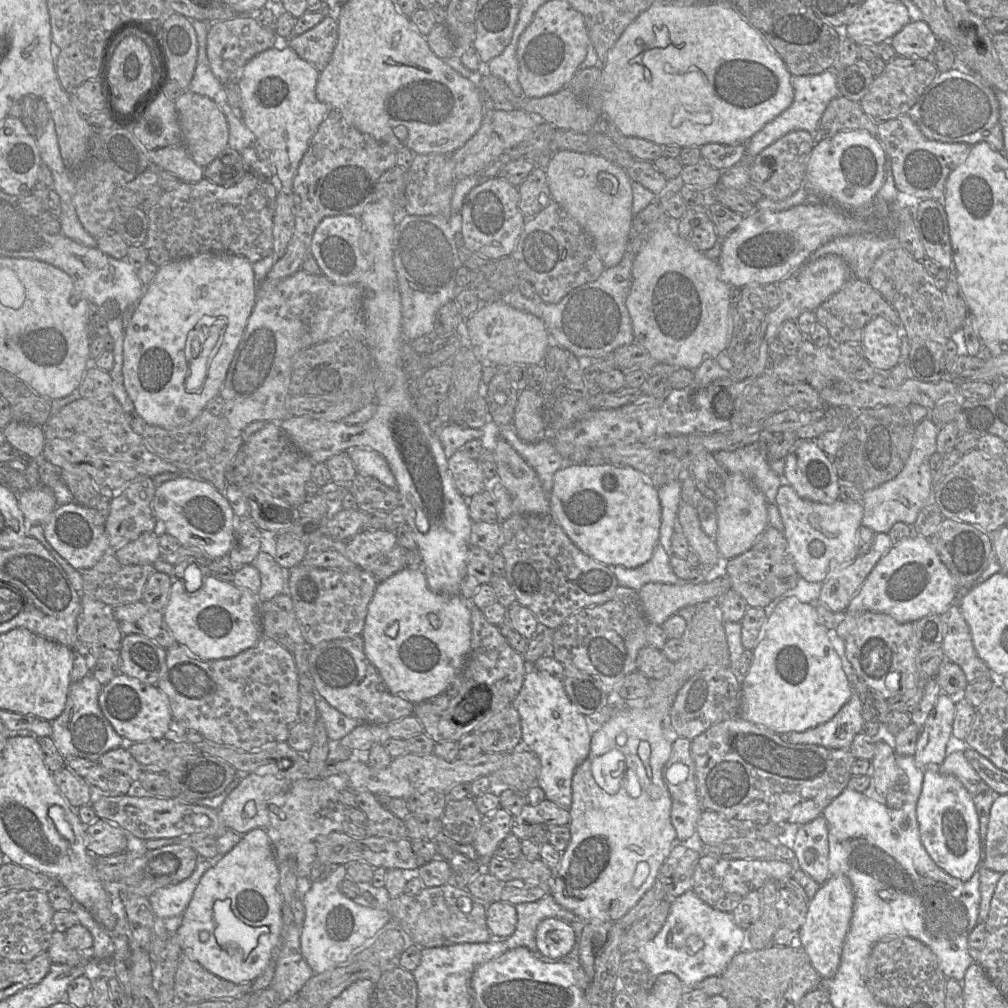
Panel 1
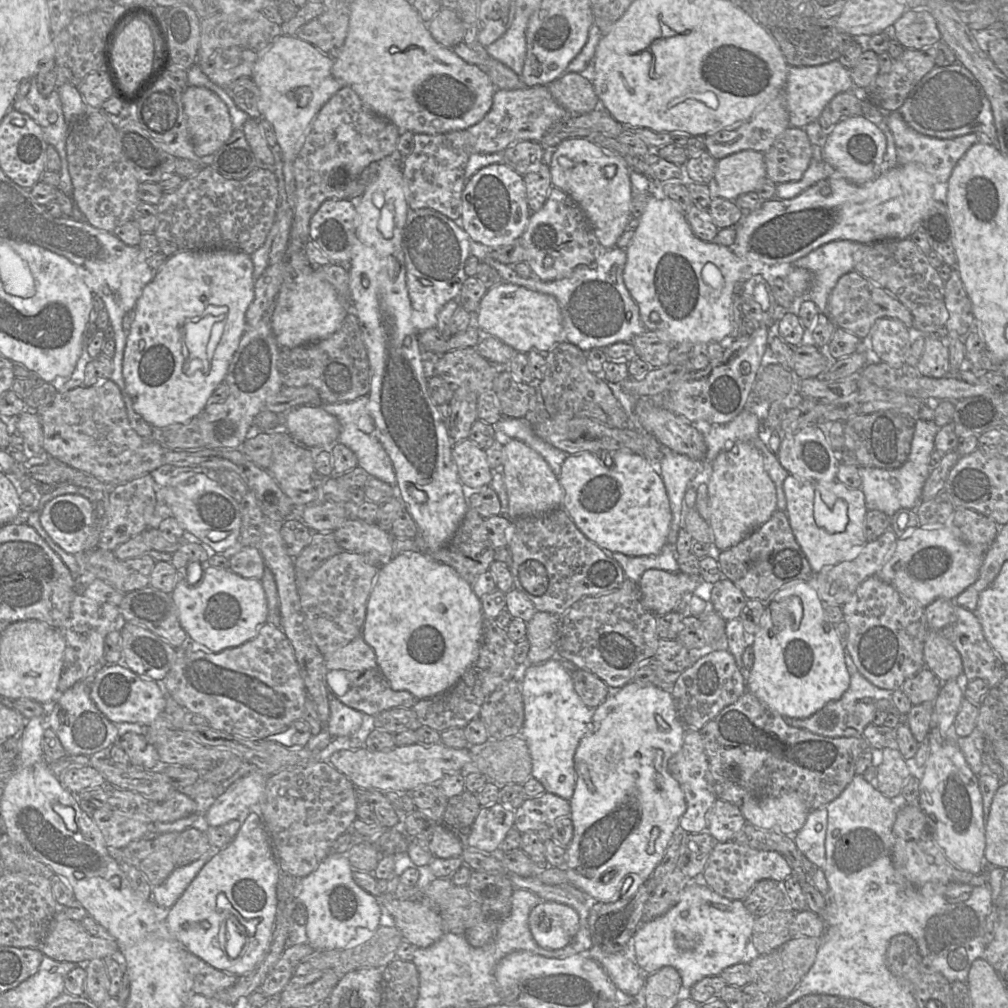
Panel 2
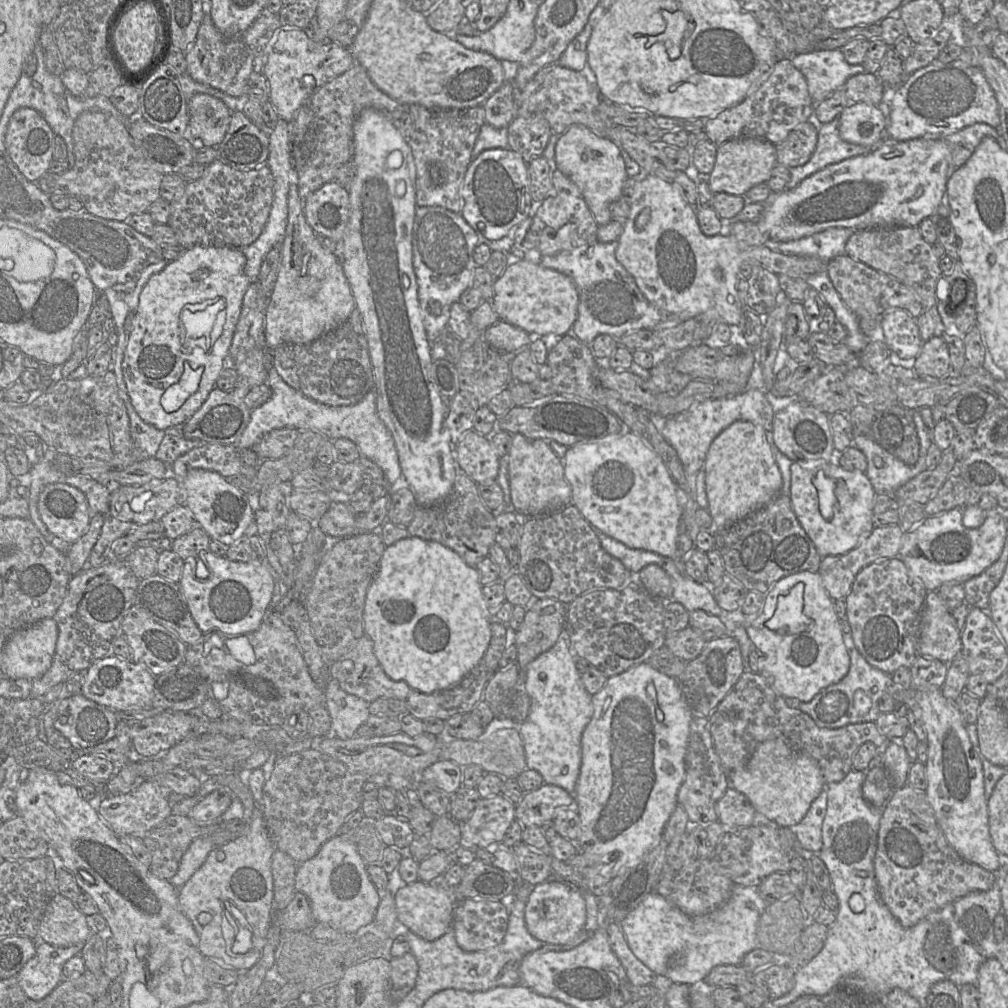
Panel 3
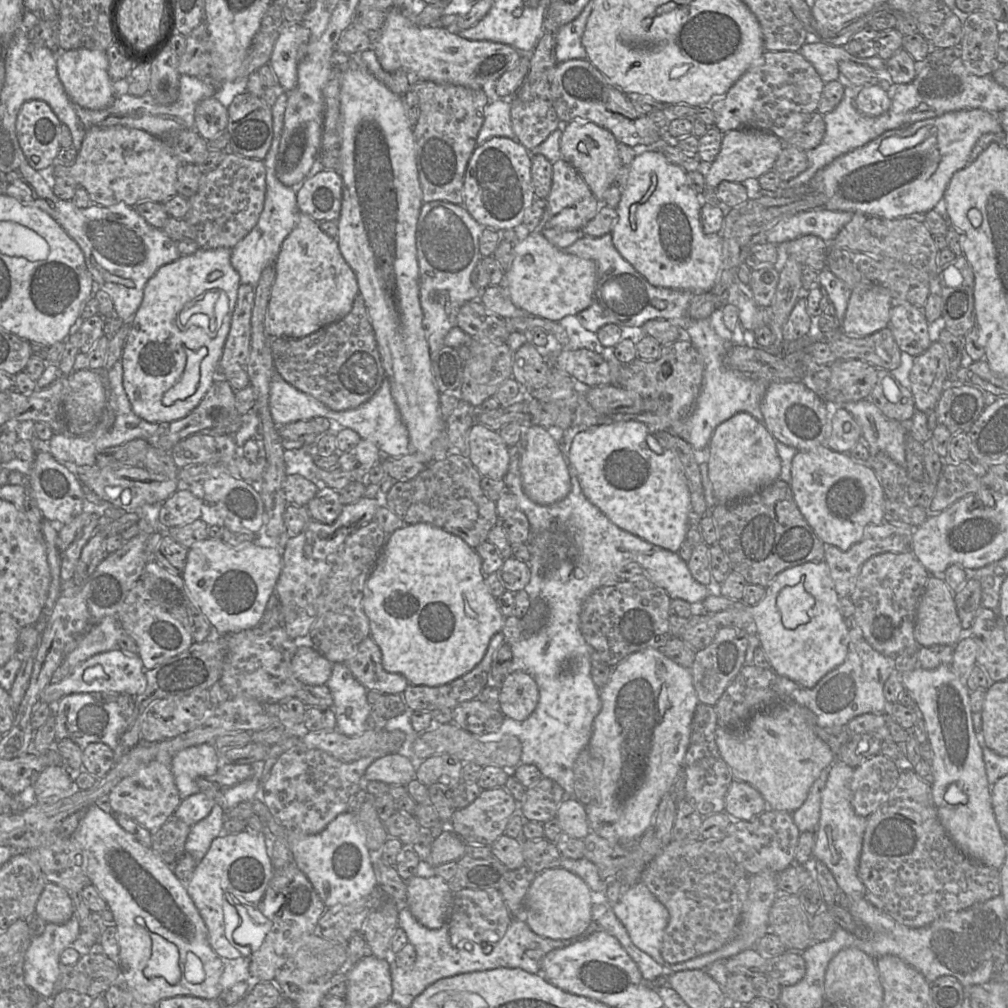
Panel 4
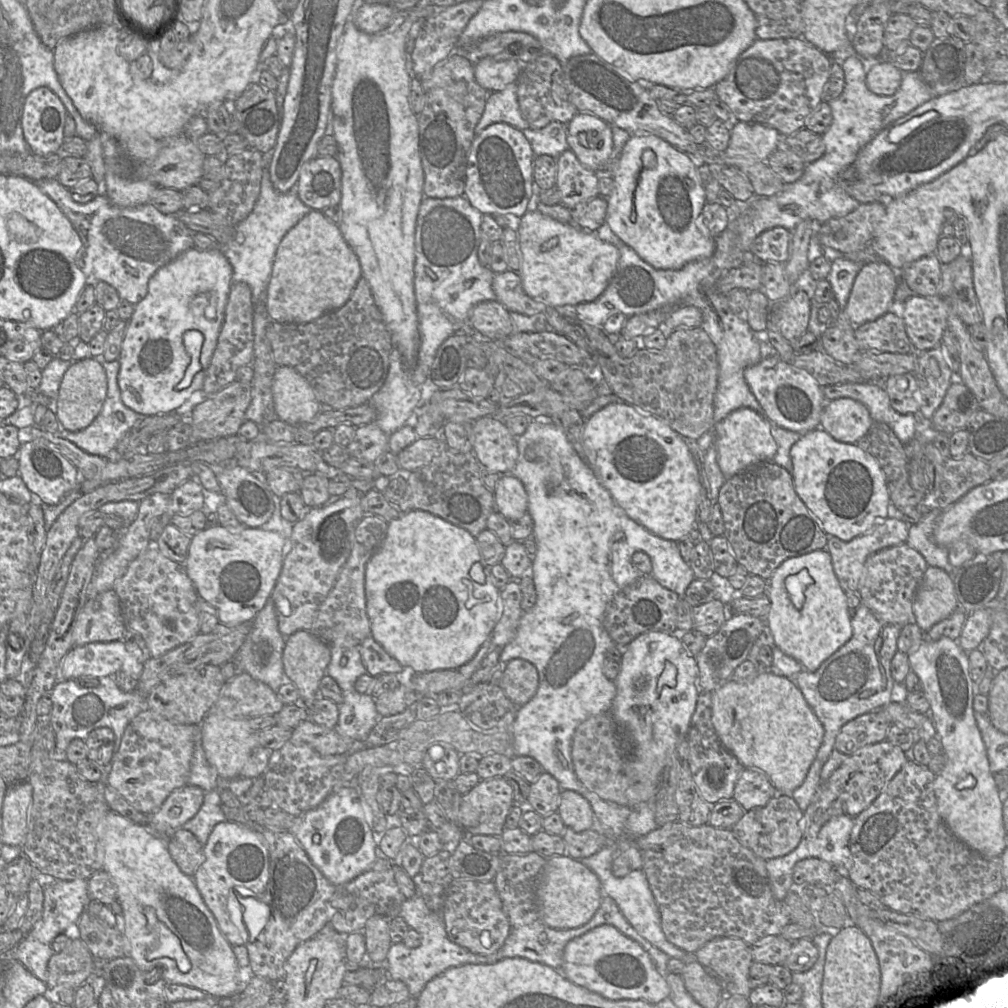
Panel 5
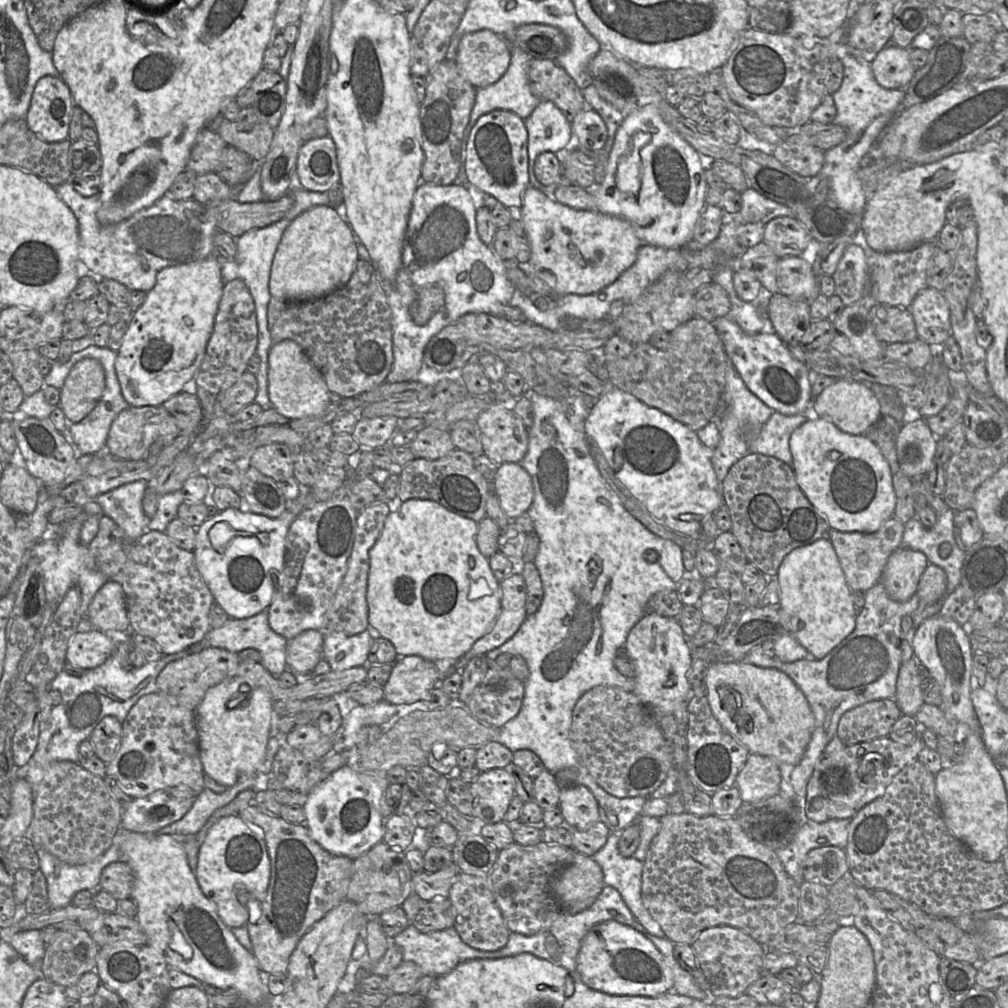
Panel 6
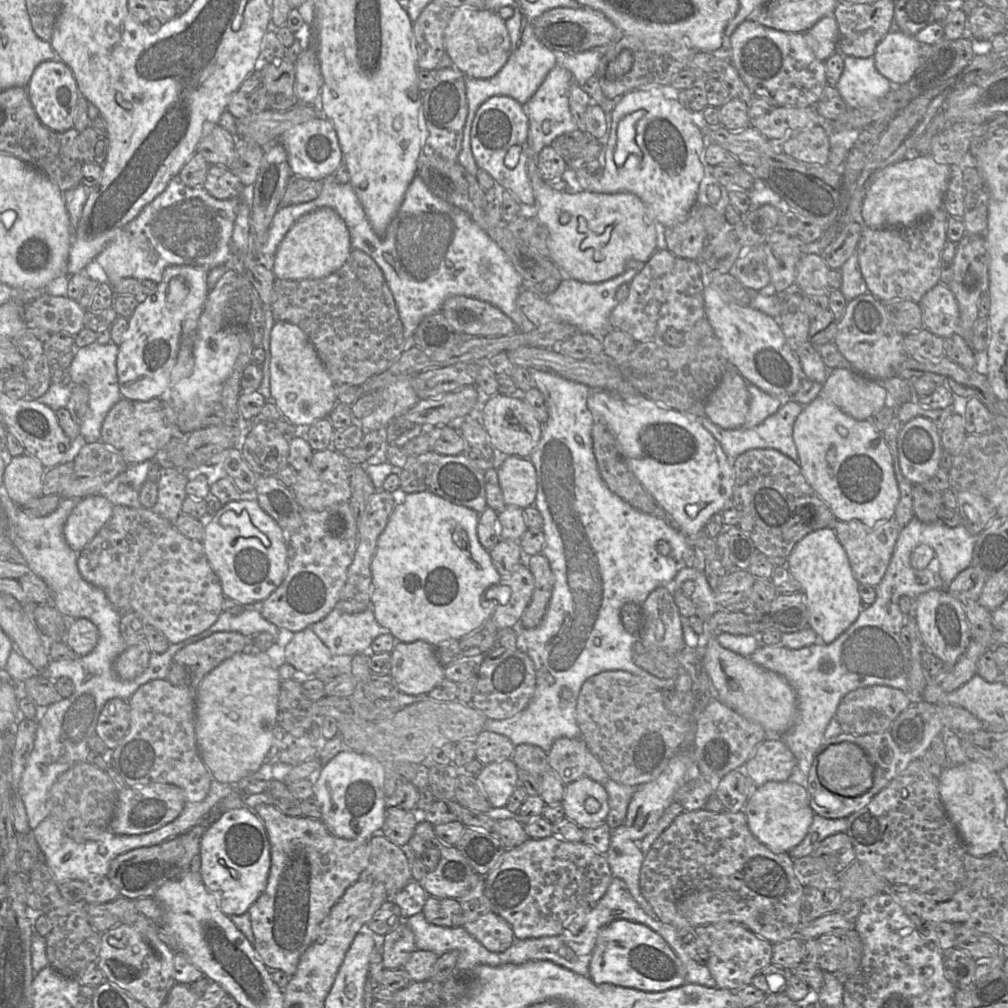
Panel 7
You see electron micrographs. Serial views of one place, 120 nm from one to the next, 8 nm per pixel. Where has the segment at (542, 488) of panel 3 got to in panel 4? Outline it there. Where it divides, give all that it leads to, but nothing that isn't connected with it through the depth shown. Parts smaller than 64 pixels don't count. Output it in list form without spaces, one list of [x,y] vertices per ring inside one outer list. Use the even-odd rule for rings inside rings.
[[[538,425],[524,427],[516,445],[520,451],[520,473],[525,495],[544,506],[563,500],[571,490],[570,466],[548,429]]]

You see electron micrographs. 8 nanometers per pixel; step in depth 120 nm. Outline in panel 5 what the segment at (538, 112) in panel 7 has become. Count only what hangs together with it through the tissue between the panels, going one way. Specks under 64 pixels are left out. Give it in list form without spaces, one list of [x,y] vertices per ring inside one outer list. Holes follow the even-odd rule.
[[[553,121],[544,128],[523,130],[529,140],[534,157],[549,155],[557,158],[561,153],[569,149],[567,143],[567,124]]]

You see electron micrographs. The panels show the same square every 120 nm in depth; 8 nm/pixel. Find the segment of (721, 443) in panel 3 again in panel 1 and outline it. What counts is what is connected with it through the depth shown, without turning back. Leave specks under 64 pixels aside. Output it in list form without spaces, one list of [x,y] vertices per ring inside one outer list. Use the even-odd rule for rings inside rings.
[[[728,474],[725,497],[715,504],[718,526],[715,543],[719,553],[727,560],[750,549],[769,526],[767,506],[763,494],[742,474]]]

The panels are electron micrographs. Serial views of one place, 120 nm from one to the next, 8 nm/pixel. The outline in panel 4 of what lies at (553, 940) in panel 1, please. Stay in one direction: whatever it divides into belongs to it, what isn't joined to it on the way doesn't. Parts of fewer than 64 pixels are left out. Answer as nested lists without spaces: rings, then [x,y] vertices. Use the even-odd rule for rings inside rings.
[[[562,868],[545,869],[535,875],[525,898],[523,919],[536,934],[551,939],[570,939],[581,935],[592,920],[596,896],[579,876]]]

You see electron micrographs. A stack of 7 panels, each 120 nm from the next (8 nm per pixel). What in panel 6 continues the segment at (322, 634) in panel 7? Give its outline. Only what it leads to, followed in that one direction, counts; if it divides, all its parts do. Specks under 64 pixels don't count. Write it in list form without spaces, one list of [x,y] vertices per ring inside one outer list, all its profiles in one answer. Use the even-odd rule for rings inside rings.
[[[370,628],[355,635],[343,632],[323,632],[323,658],[333,671],[352,667],[367,667],[368,654],[374,639]]]

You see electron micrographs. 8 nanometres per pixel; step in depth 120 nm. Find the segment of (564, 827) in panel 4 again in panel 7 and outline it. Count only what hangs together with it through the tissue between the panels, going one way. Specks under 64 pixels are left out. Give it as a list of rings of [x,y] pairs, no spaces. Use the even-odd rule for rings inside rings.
[[[588,777],[567,784],[561,804],[565,817],[583,830],[606,823],[608,793],[600,783]]]

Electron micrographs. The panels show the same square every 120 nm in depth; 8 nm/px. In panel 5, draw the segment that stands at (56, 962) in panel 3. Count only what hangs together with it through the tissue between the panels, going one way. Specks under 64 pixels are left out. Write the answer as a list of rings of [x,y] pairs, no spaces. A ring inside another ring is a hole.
[[[44,875],[44,907],[41,919],[33,929],[15,946],[9,959],[20,961],[25,968],[41,981],[47,983],[47,965],[54,954],[52,942],[62,933],[75,934],[76,927],[82,912],[89,904],[88,880],[74,879],[61,880]]]

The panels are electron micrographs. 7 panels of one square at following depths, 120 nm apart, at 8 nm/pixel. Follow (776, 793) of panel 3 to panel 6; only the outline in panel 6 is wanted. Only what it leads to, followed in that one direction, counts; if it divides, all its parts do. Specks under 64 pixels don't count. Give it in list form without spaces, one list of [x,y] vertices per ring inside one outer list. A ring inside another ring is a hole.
[[[746,659],[713,661],[705,672],[705,688],[712,713],[724,730],[747,747],[750,753],[775,759],[789,775],[789,769],[801,760],[815,725],[811,707],[793,680],[776,668],[759,667]]]

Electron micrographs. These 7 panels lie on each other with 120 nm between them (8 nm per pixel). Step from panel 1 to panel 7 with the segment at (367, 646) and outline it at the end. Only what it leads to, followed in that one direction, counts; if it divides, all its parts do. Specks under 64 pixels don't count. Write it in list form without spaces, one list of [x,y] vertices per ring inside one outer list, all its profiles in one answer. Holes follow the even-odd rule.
[[[427,491],[407,493],[404,500],[393,507],[387,524],[377,540],[375,553],[371,561],[371,607],[377,622],[387,628],[397,641],[410,643],[423,640],[437,647],[441,644],[460,639],[479,628],[487,619],[491,618],[494,611],[494,603],[492,599],[487,599],[487,592],[492,586],[497,585],[502,577],[493,564],[490,552],[481,545],[478,539],[478,518],[479,514],[474,510],[455,505]]]

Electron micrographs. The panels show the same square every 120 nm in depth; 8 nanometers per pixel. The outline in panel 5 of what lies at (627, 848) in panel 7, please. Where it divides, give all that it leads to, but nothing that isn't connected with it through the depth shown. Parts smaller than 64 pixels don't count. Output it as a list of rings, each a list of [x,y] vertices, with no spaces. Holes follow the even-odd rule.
[[[607,843],[595,854],[577,860],[580,860],[597,875],[601,883],[603,894],[611,897],[616,902],[622,915],[642,937],[671,958],[677,958],[685,963],[693,960],[697,961],[693,954],[677,948],[668,942],[664,936],[661,929],[660,913],[642,869],[630,870],[627,875],[620,878],[613,875],[612,862],[615,854],[615,845]]]

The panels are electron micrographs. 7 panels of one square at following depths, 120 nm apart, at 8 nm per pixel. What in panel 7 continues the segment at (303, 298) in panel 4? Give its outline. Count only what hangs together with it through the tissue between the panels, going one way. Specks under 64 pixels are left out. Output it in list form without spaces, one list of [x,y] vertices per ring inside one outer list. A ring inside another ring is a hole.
[[[322,207],[302,216],[287,232],[274,256],[273,273],[284,280],[324,278],[342,267],[351,250],[344,221],[333,209]]]

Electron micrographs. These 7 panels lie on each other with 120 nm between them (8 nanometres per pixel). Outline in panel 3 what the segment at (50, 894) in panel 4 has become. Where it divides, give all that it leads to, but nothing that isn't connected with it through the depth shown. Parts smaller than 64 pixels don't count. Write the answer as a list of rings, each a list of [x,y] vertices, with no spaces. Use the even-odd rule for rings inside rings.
[[[60,893],[48,903],[39,925],[41,939],[60,948],[83,945],[91,932],[88,917]]]

